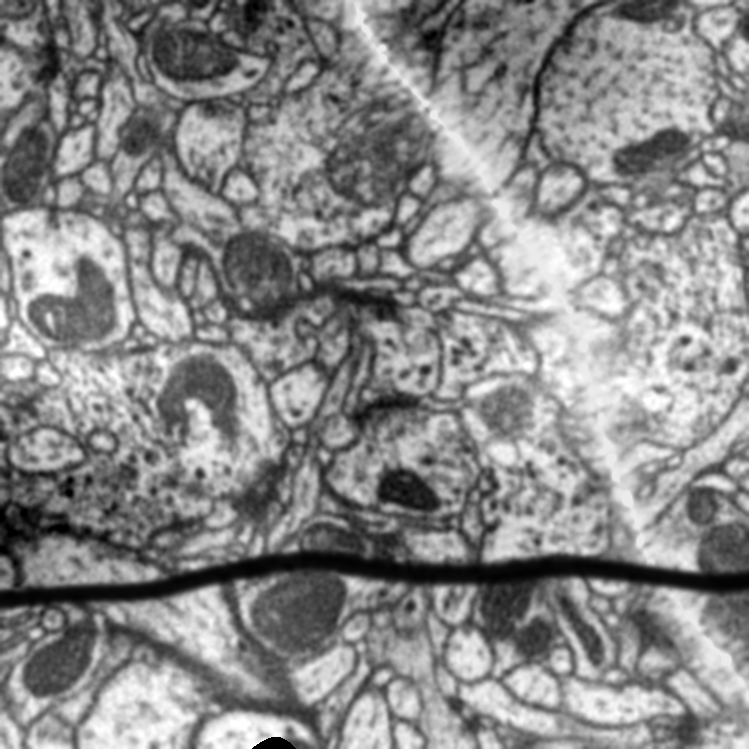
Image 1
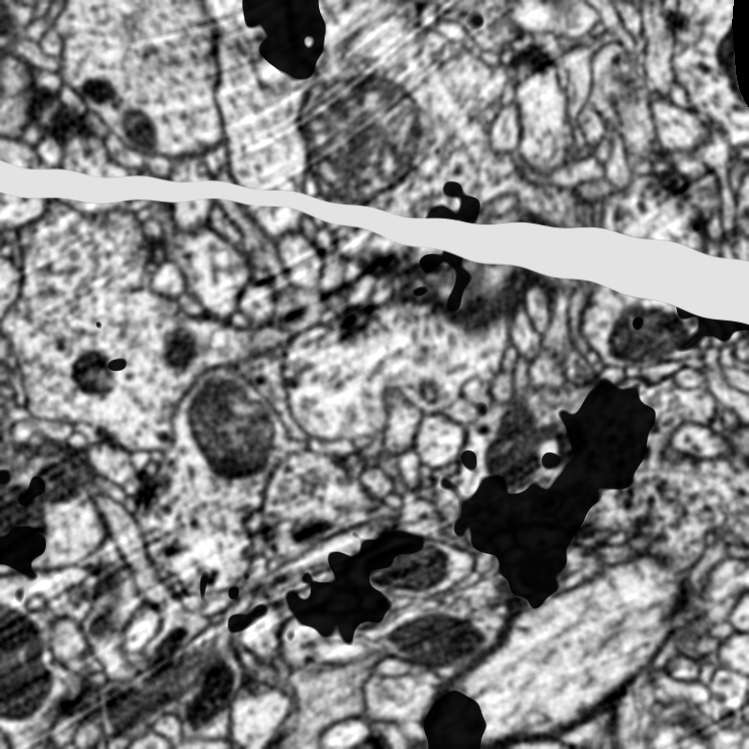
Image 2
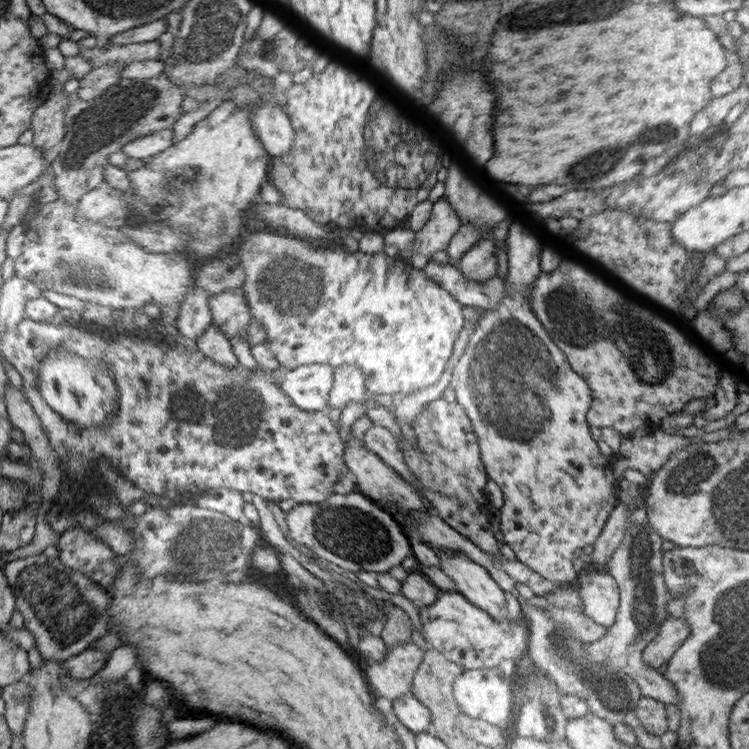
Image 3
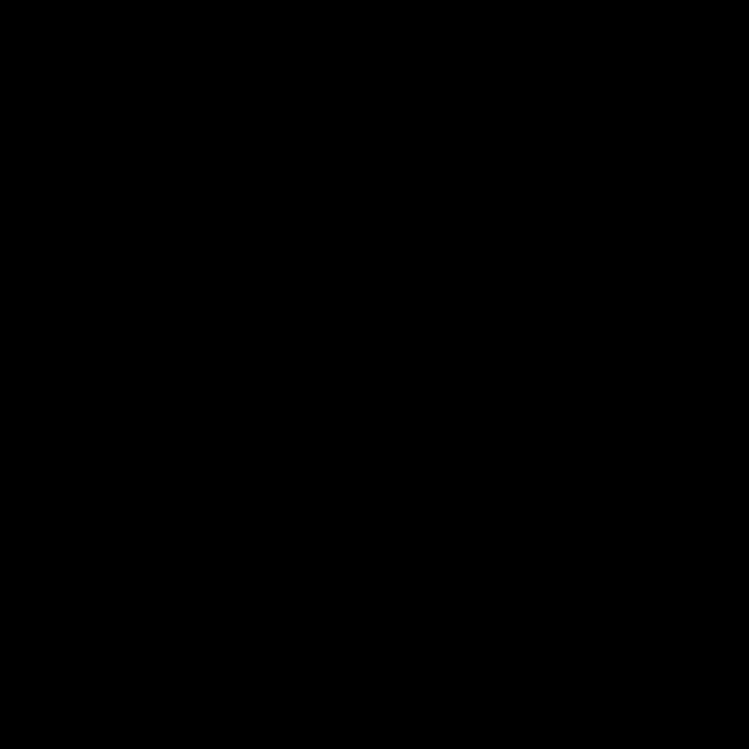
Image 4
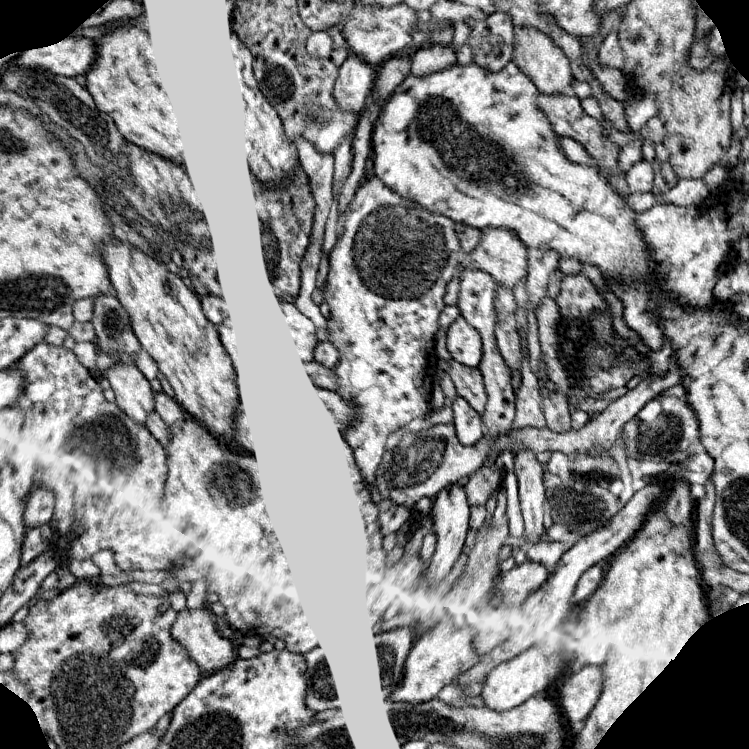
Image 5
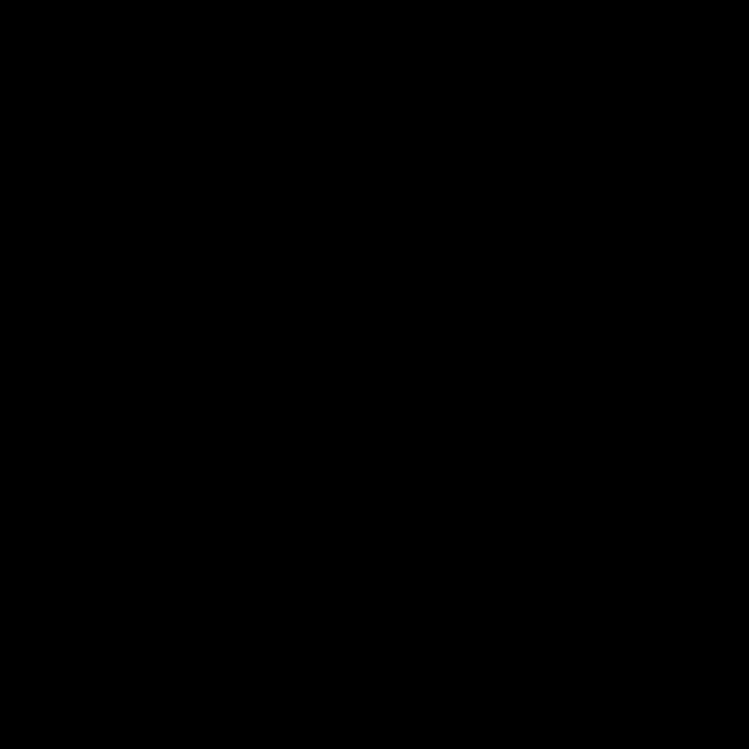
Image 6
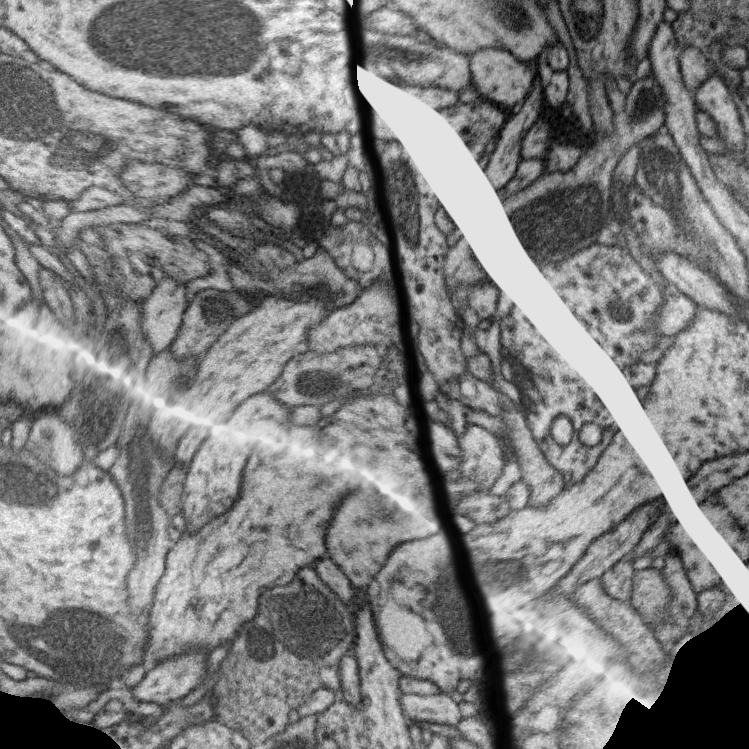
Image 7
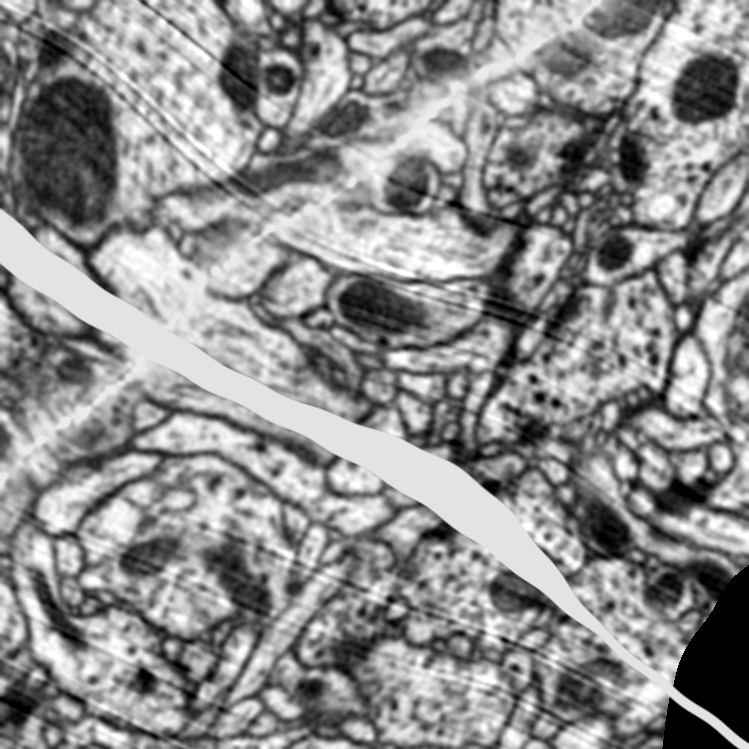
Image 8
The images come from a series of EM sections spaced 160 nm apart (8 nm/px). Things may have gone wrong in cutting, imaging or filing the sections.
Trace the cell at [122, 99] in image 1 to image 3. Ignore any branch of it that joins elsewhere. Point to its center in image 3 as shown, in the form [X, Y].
[136, 107]

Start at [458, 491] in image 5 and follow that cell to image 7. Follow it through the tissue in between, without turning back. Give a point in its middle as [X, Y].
[375, 317]

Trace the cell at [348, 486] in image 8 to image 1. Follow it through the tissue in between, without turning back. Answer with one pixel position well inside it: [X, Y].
[295, 399]

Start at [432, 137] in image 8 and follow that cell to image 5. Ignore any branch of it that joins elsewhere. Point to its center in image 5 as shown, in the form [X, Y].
[132, 391]

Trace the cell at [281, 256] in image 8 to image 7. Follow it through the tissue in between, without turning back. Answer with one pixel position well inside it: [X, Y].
[210, 490]

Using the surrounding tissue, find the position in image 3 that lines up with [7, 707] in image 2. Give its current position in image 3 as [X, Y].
[732, 680]

